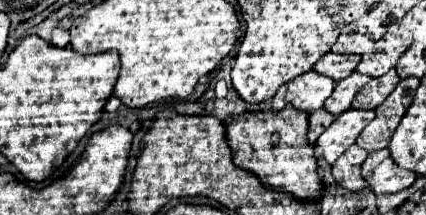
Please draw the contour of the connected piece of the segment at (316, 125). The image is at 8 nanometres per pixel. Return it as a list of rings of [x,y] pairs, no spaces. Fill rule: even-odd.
[[[317,109],[315,113],[309,115],[309,143],[315,145],[315,141],[319,139],[319,135],[335,121],[335,117],[325,111],[325,109]]]

